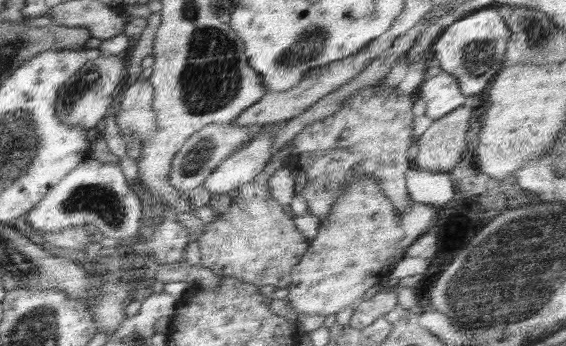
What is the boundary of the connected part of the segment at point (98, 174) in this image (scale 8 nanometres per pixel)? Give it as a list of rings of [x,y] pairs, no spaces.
[[[86,157],[76,169],[56,183],[27,217],[32,229],[42,234],[93,224],[105,238],[117,240],[140,235],[140,229],[146,225],[143,220],[142,202],[128,185],[120,164],[101,163],[92,157]]]

